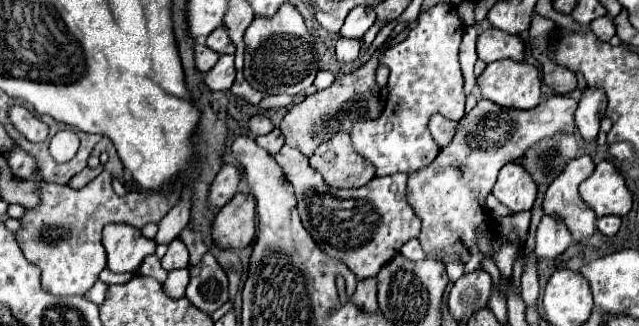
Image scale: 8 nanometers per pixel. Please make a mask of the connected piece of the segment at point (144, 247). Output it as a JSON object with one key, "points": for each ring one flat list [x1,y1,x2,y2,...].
{"points":[[106,225,102,245,108,255,108,269,114,273,136,273,142,259,156,251,156,241,146,239,130,225]]}

